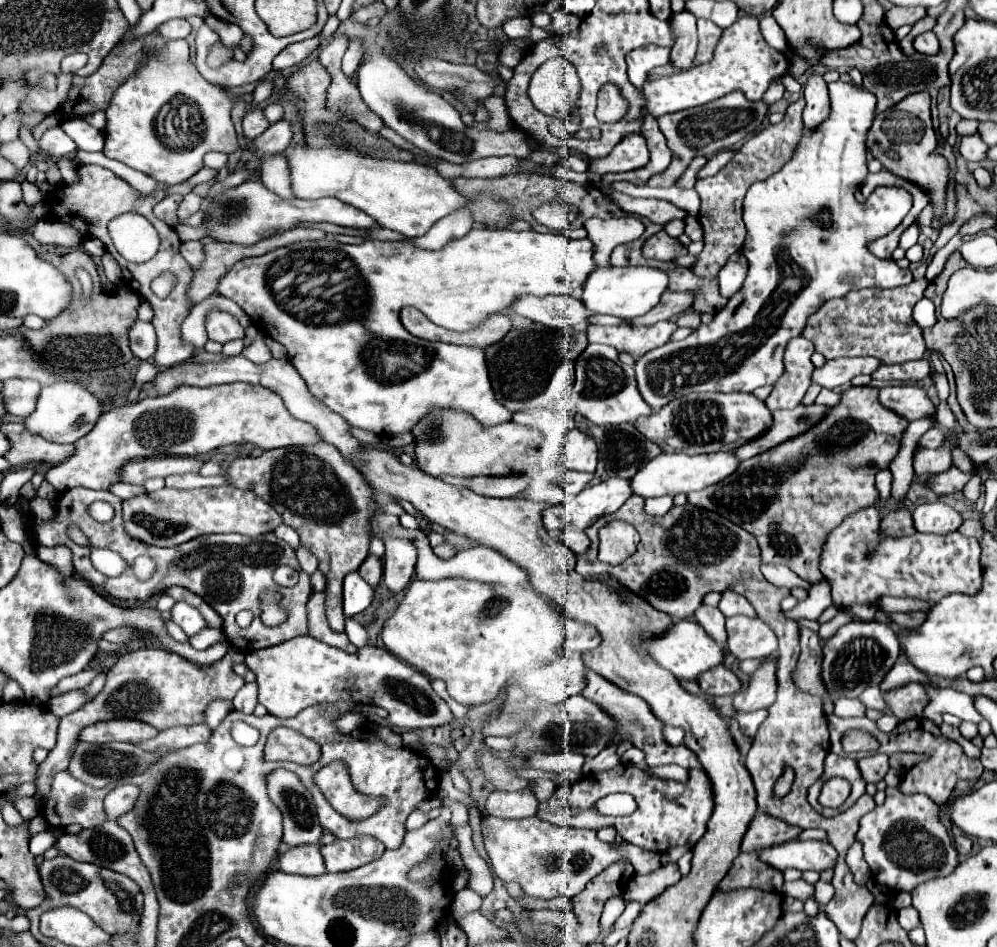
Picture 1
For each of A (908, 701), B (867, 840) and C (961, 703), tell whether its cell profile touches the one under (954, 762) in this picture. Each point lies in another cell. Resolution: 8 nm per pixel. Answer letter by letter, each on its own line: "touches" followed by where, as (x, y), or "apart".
A: touches (911, 718)
B: touches (918, 791)
C: touches (931, 721)

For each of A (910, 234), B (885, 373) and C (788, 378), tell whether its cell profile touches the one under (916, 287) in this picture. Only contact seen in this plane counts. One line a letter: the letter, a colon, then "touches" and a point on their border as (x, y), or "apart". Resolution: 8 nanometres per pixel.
A: apart
B: touches (902, 362)
C: touches (809, 340)

